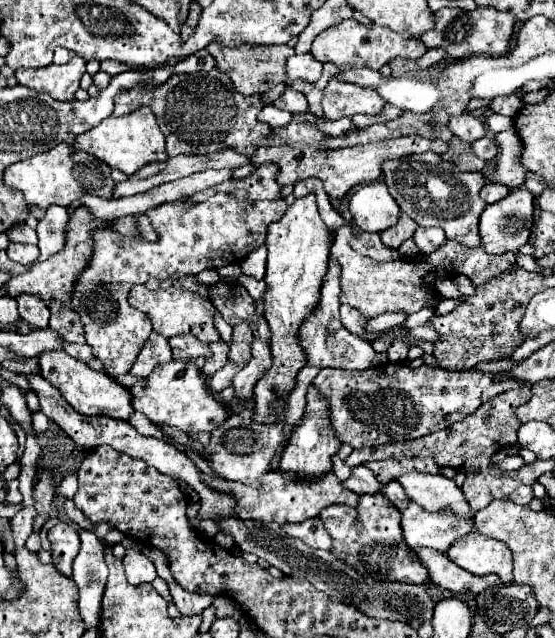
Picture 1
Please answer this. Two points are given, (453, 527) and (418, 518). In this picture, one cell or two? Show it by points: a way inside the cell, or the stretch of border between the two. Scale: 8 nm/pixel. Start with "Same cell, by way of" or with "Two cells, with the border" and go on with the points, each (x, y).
Same cell, by way of (436, 522)

